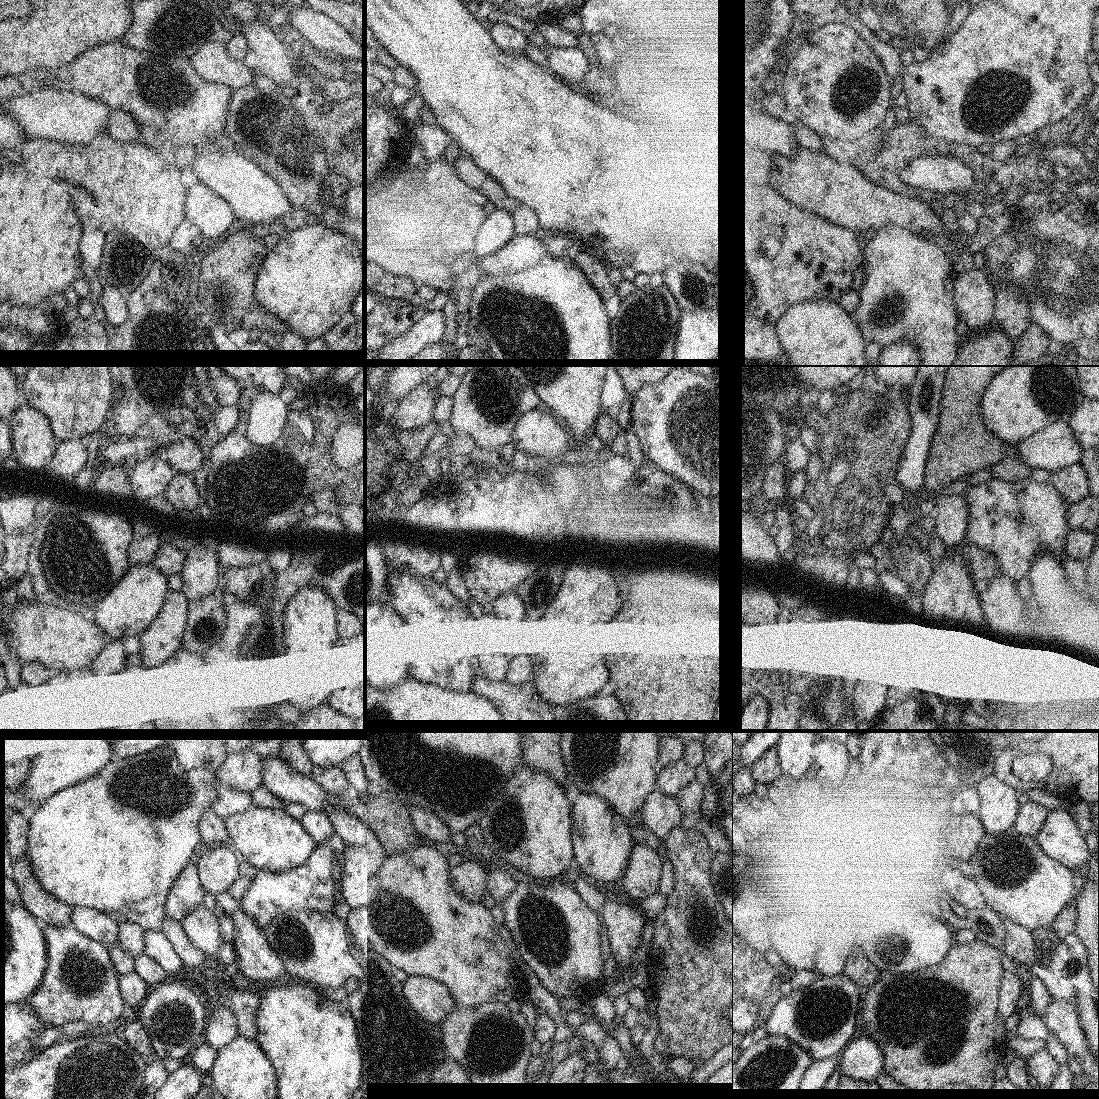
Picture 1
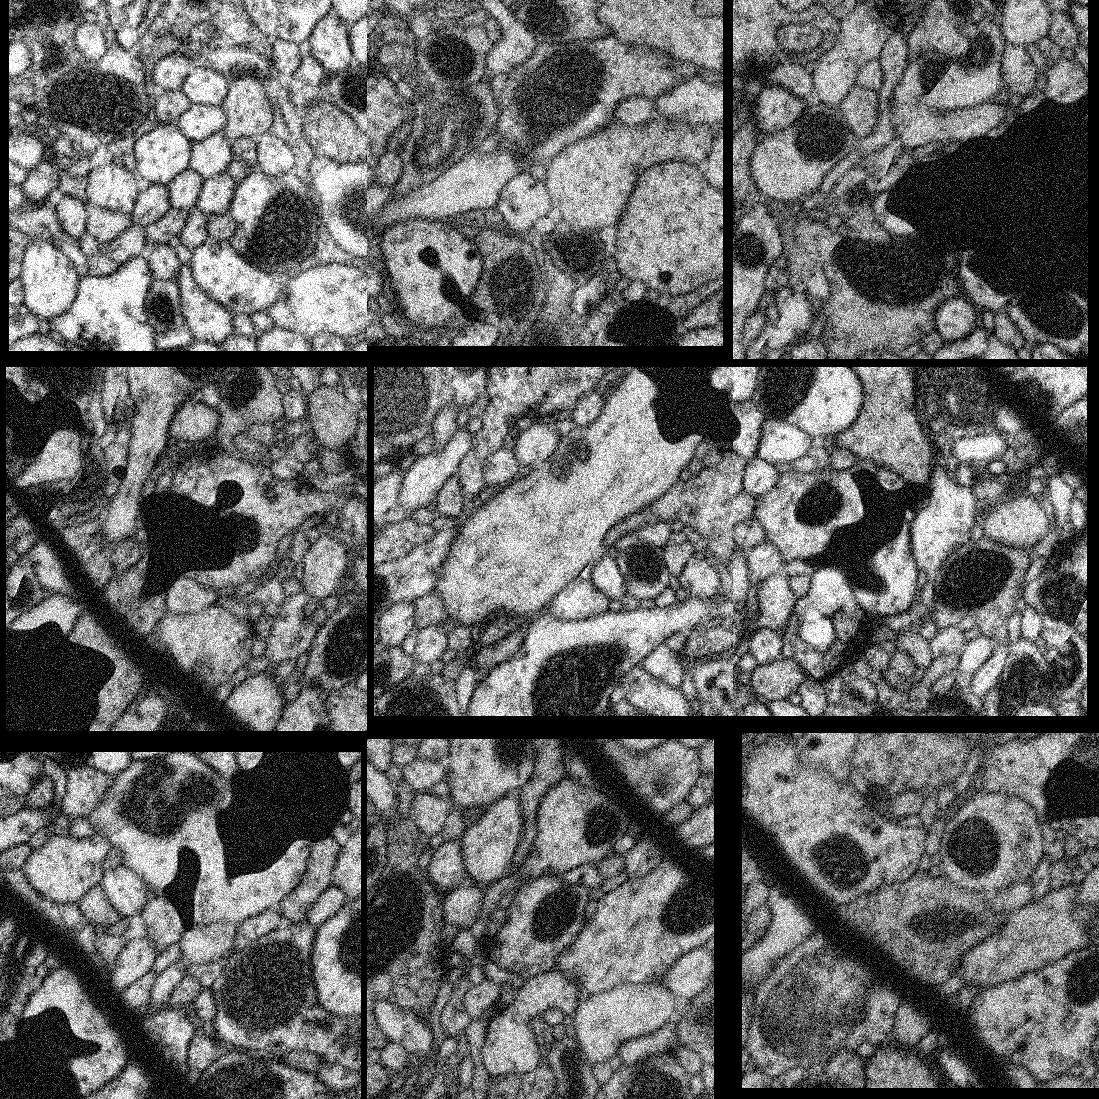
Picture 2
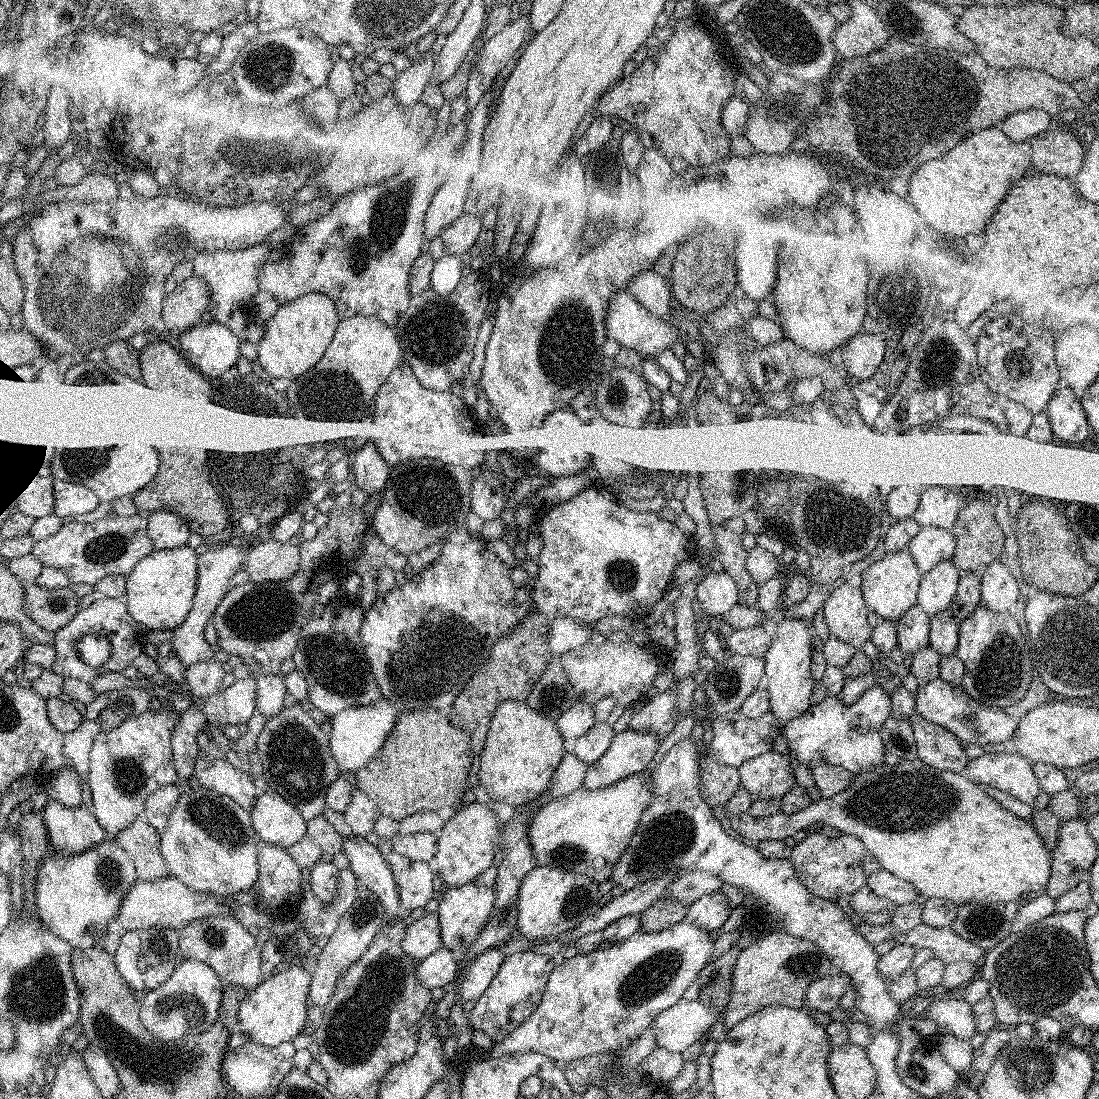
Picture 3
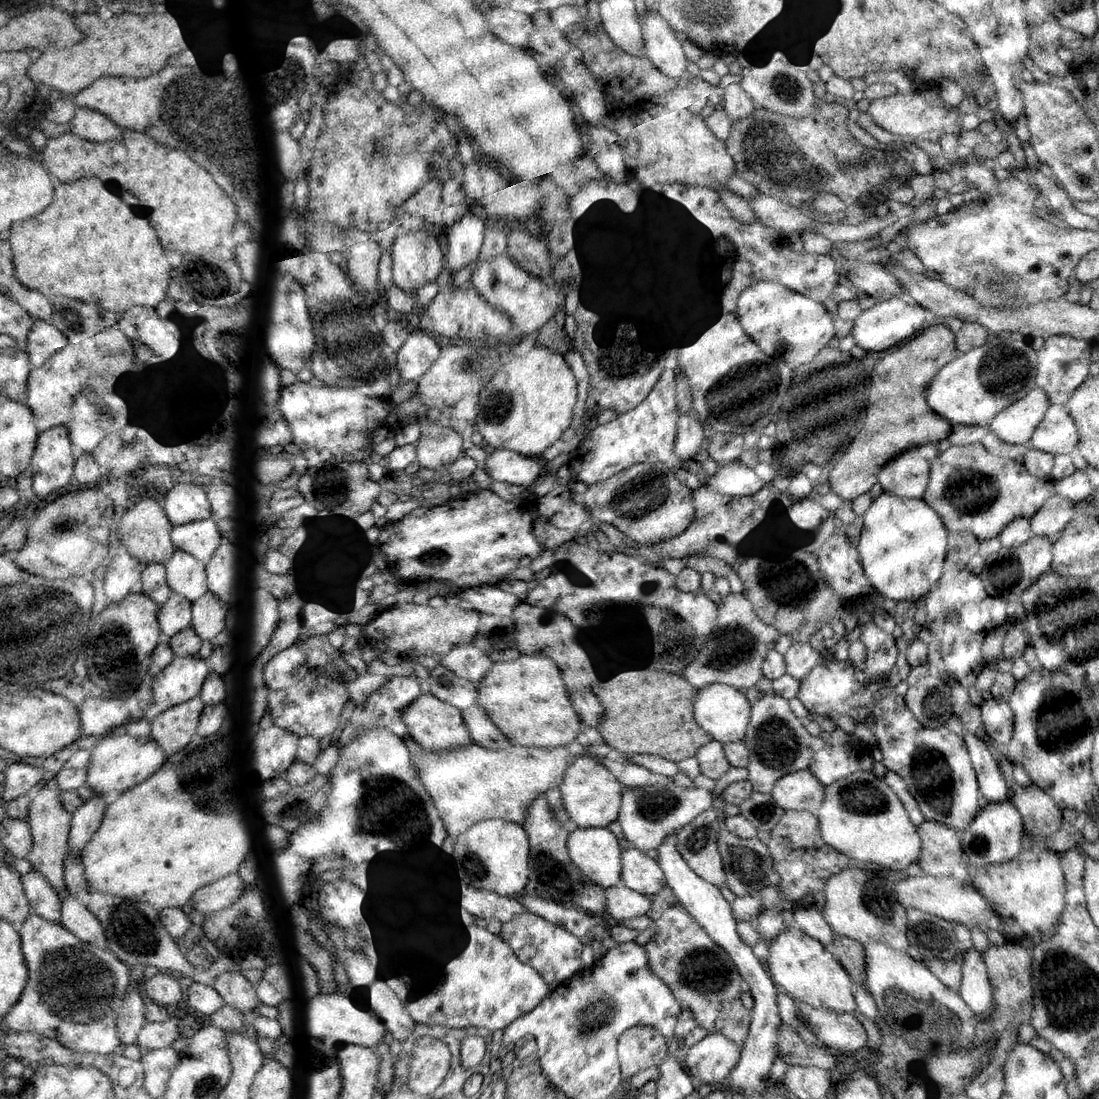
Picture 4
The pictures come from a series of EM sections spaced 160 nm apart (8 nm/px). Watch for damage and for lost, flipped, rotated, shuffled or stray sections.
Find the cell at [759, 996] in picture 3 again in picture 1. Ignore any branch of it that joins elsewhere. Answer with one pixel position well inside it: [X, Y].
[315, 947]

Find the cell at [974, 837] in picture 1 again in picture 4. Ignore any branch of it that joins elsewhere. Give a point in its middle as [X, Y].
[940, 846]

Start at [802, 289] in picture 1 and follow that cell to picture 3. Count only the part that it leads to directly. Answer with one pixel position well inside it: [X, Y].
[366, 250]

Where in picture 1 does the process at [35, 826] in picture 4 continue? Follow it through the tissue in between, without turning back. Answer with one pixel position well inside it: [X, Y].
[42, 907]

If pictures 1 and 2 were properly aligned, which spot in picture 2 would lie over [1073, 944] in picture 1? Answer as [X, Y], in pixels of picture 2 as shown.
[755, 227]

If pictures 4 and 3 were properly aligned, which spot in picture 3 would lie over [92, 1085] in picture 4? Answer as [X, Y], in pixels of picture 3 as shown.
[1031, 1068]

